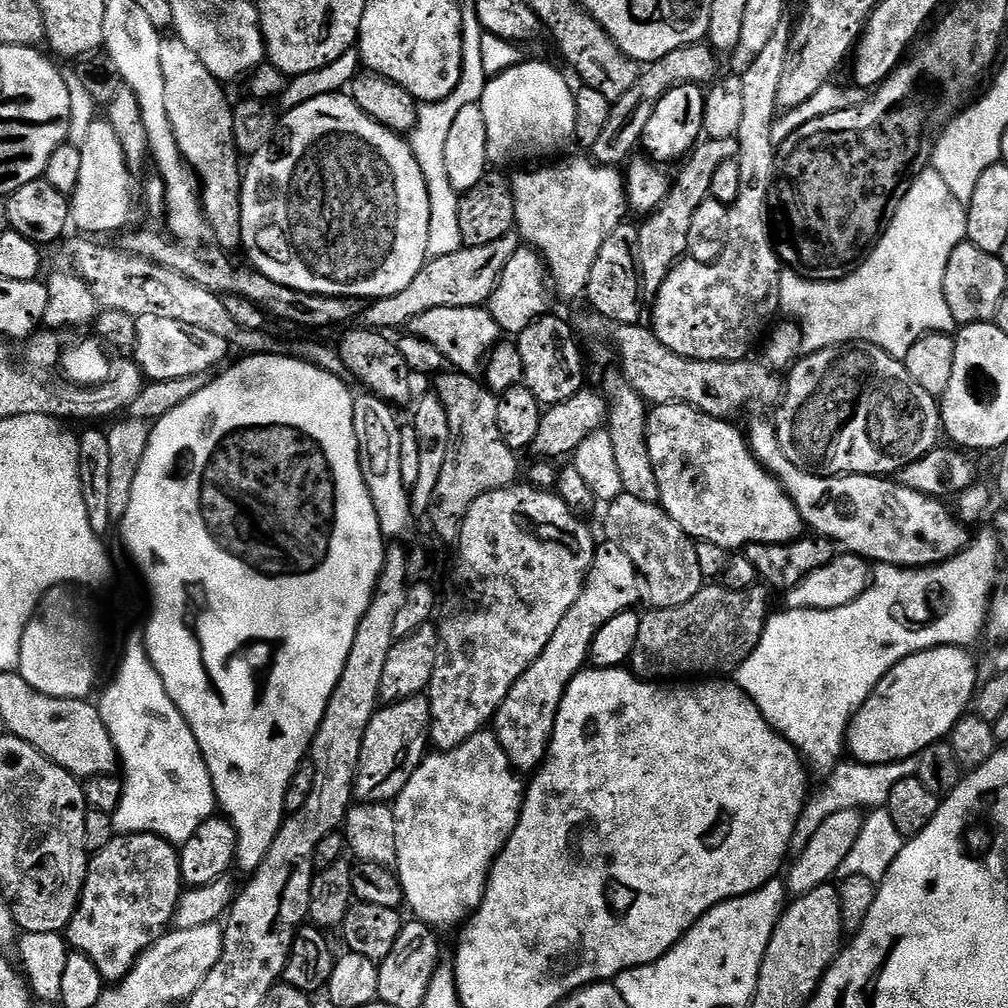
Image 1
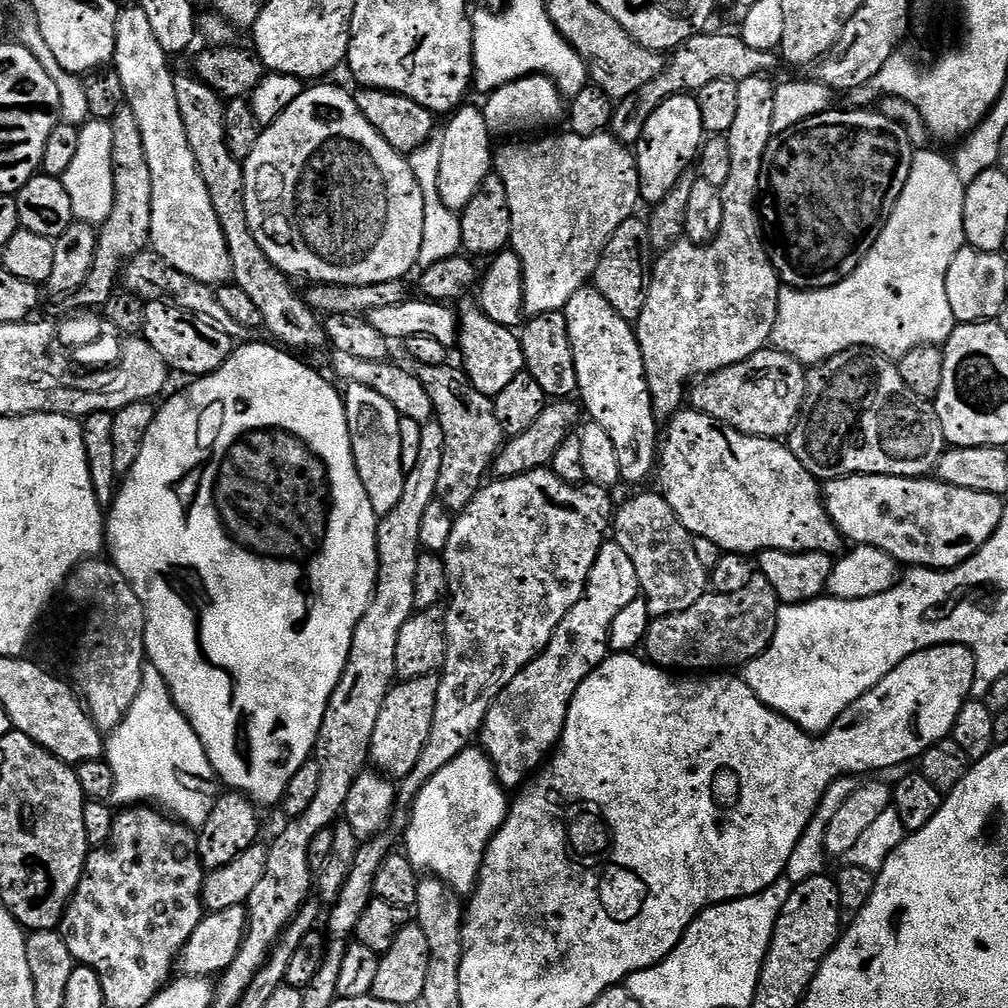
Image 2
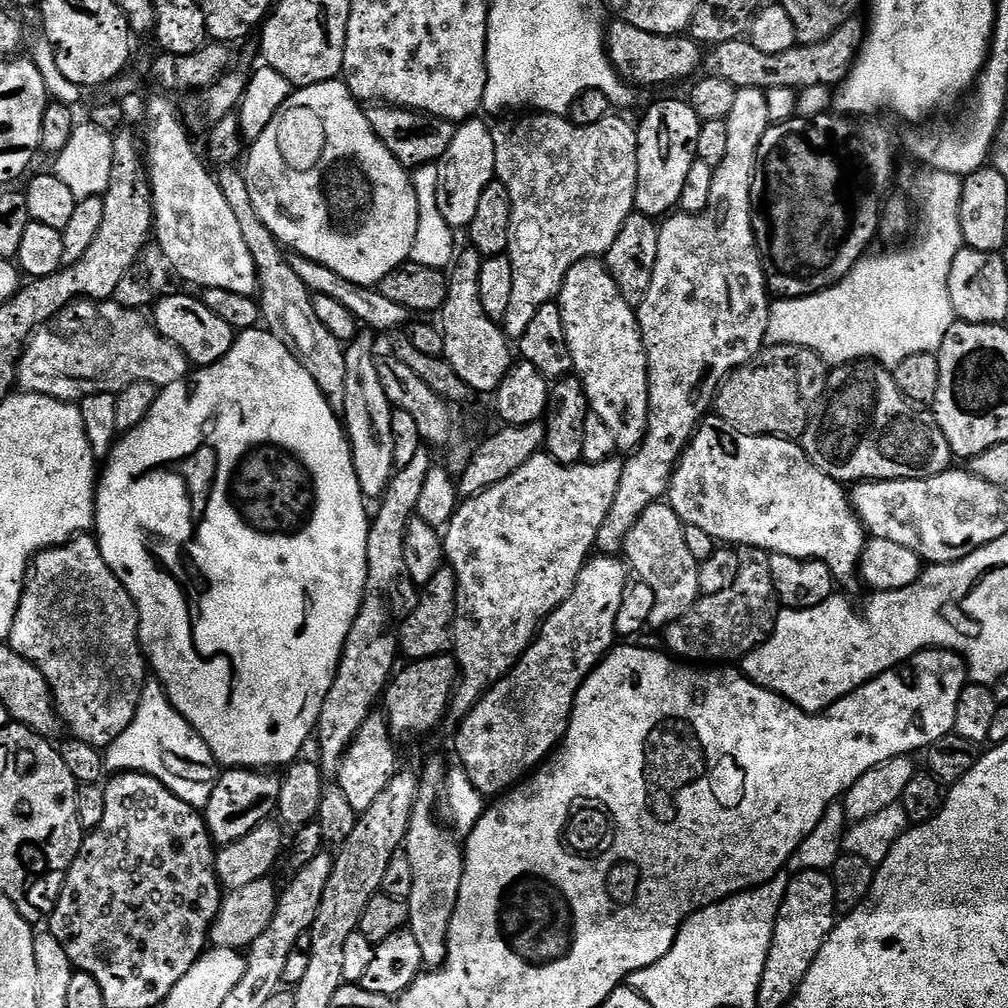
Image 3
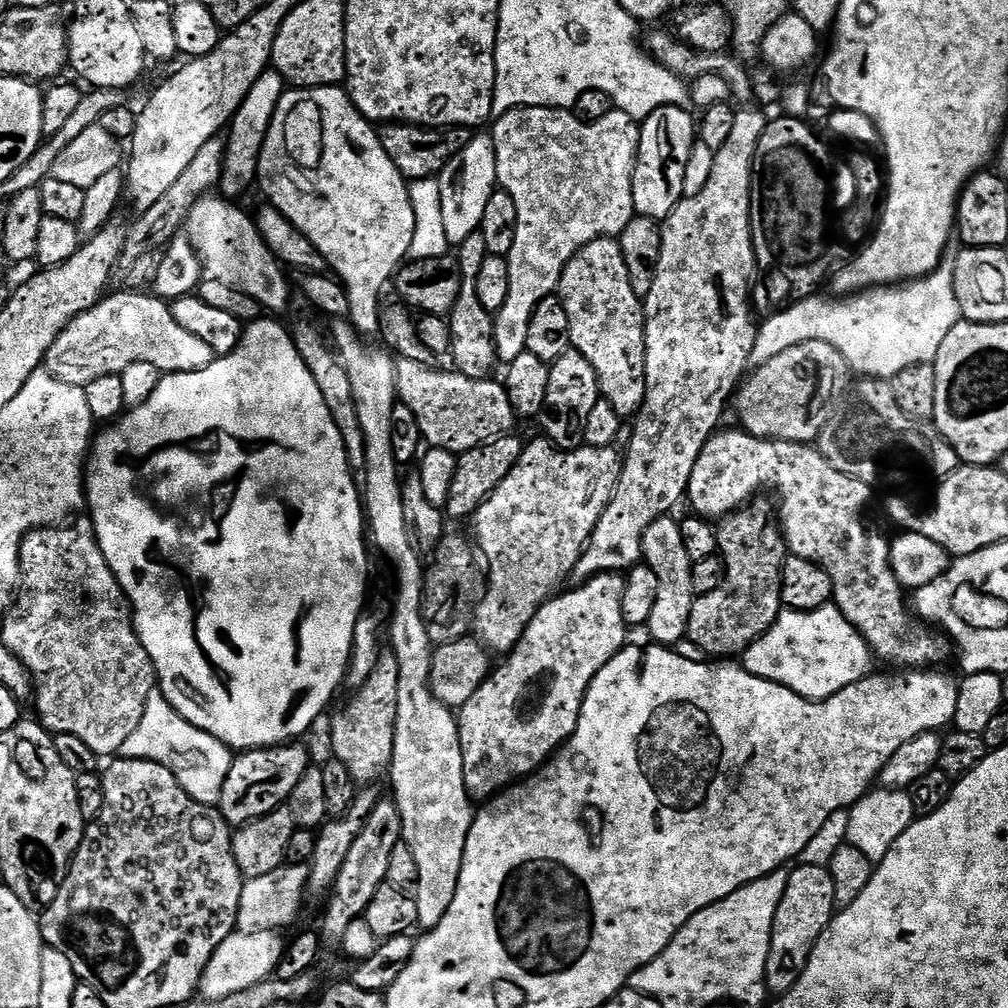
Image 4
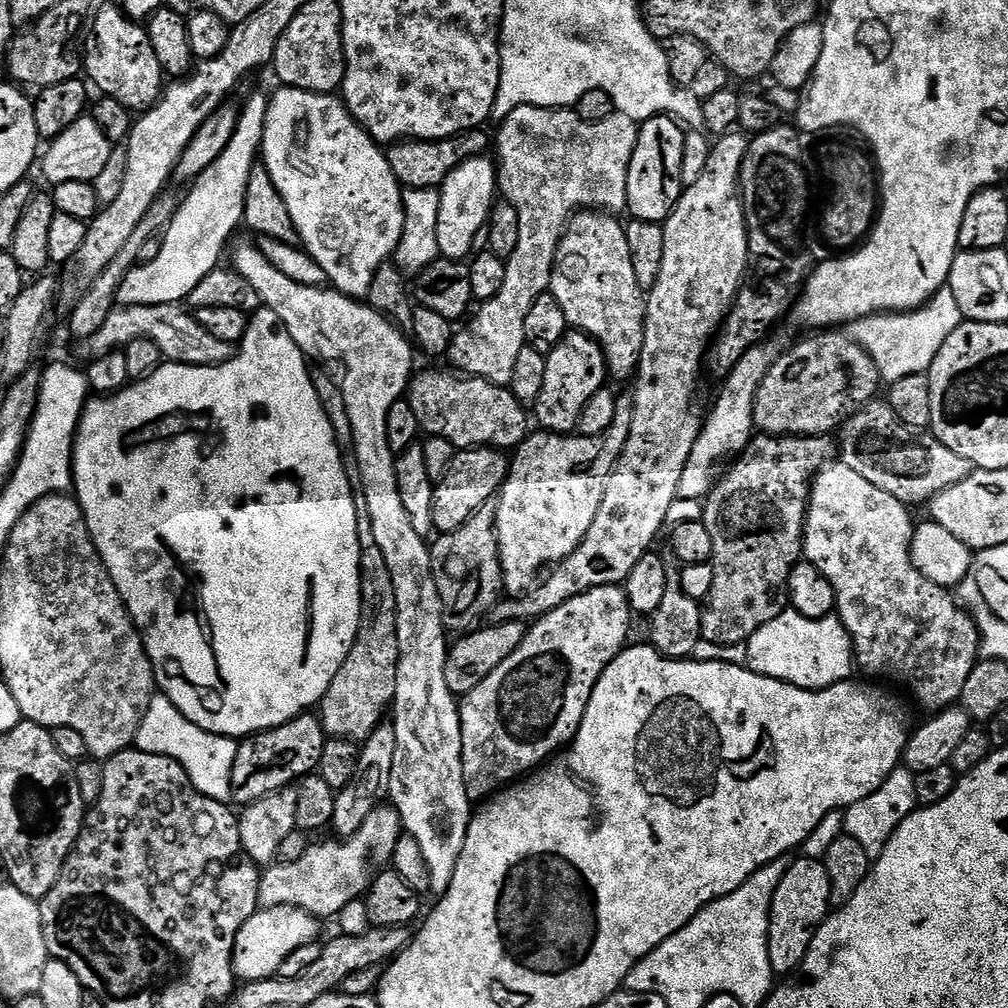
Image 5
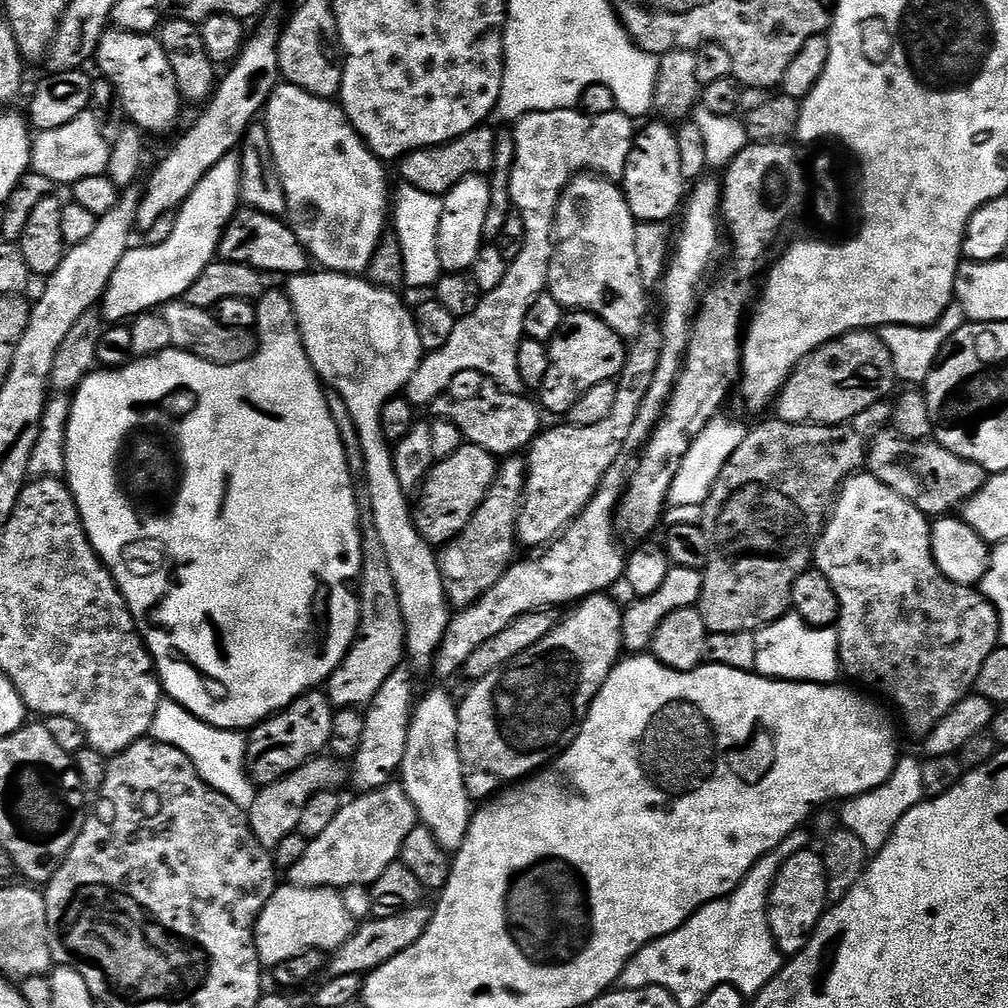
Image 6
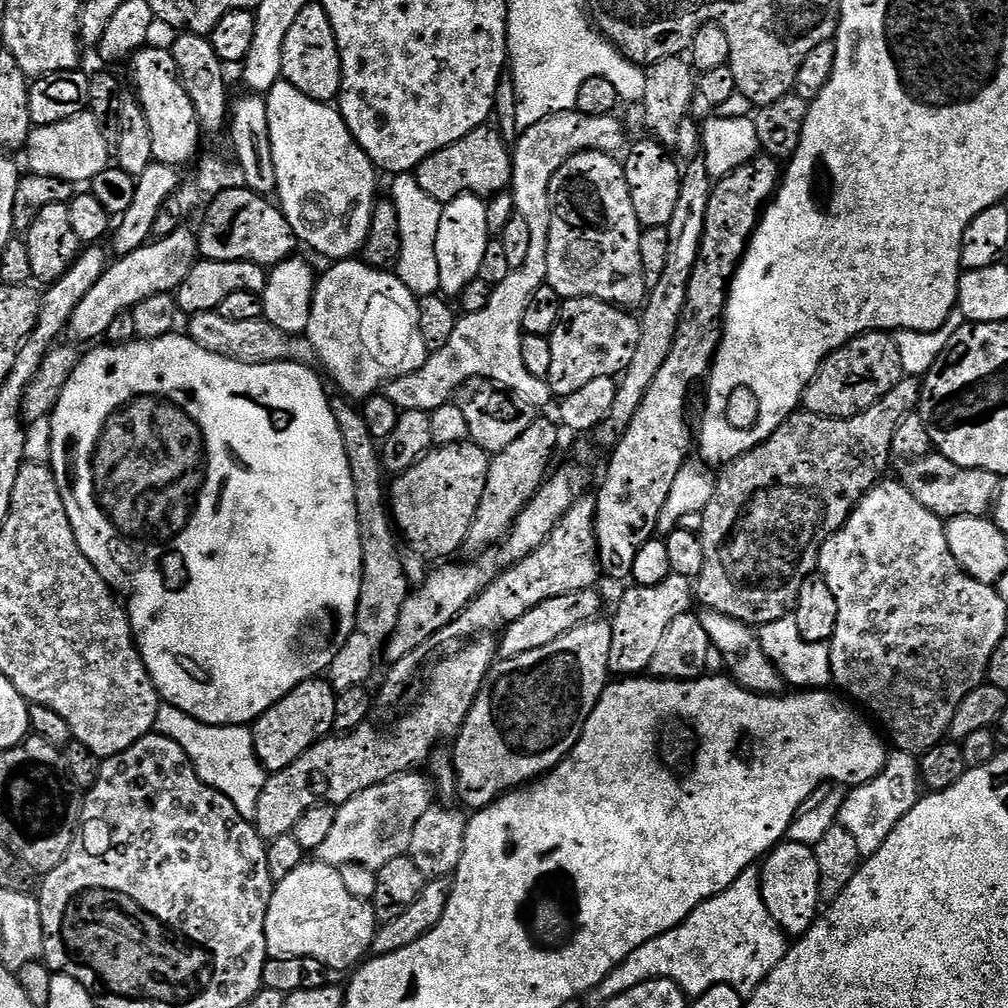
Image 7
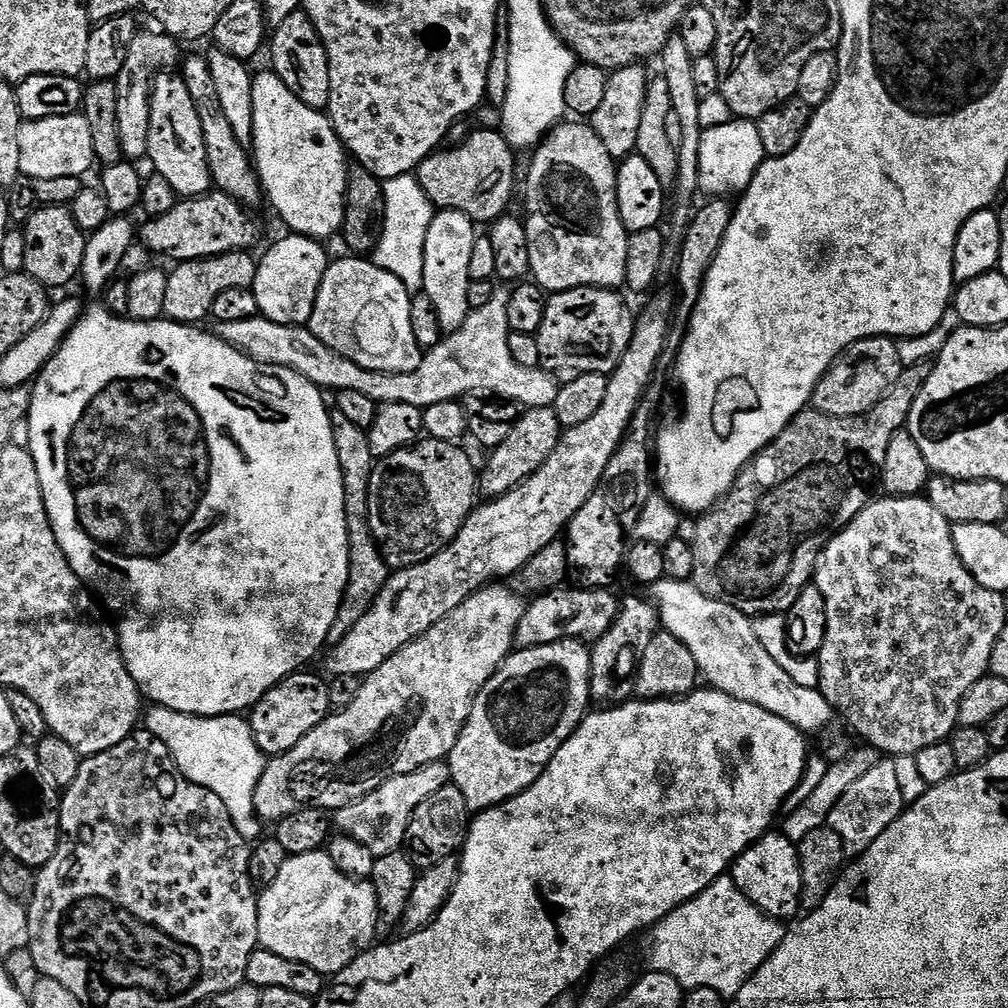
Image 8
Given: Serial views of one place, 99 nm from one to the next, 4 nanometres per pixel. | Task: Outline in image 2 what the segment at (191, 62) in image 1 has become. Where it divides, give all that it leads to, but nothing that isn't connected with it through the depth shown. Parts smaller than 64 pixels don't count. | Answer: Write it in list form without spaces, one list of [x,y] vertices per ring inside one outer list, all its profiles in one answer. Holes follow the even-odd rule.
[[[195,74],[177,75],[174,82],[174,94],[178,94],[178,111],[182,114],[182,126],[186,126],[186,142],[190,142],[190,150],[194,150],[194,162],[198,162],[202,182],[206,182],[206,190],[210,190],[210,200],[214,202],[214,212],[218,214],[218,222],[222,222],[222,230],[226,234],[226,246],[230,250],[230,258],[232,259],[232,280],[242,290],[246,290],[246,295],[257,304],[258,311],[262,313],[264,328],[273,336],[270,337],[277,345],[288,350],[325,347],[326,337],[321,317],[310,310],[303,295],[292,289],[293,281],[285,276],[282,270],[278,270],[278,266],[274,266],[274,262],[270,262],[270,258],[266,256],[262,246],[258,246],[258,242],[254,240],[254,234],[250,230],[246,218],[244,165],[234,158],[234,154],[230,154],[230,146],[228,145],[226,114],[224,113],[225,98],[204,84]]]

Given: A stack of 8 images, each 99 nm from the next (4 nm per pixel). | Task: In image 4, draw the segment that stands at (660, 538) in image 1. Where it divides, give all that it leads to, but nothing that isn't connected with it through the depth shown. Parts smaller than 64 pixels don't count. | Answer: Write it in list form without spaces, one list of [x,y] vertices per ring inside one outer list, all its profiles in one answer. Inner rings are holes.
[[[671,515],[659,518],[646,530],[644,535],[643,563],[648,565],[654,574],[658,574],[658,602],[654,602],[654,611],[650,614],[646,631],[653,636],[660,646],[676,646],[688,635],[690,610],[694,593],[692,590],[692,559],[686,554],[686,542],[682,542],[680,520]]]

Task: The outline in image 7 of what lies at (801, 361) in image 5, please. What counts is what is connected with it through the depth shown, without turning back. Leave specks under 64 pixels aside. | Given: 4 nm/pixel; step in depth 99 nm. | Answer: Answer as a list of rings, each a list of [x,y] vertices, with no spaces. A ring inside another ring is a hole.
[[[884,330],[864,332],[841,343],[836,351],[824,358],[812,381],[804,389],[802,404],[807,411],[819,416],[849,420],[851,416],[856,416],[859,412],[864,412],[870,406],[877,404],[900,381],[903,372],[904,367],[900,361],[895,339]]]

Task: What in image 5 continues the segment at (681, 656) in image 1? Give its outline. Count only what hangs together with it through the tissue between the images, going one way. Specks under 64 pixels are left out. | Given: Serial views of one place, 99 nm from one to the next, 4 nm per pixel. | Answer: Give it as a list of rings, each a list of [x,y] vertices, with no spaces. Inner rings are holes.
[[[767,434],[753,435],[748,447],[739,453],[736,465],[725,474],[722,480],[717,479],[712,485],[712,491],[708,493],[703,501],[704,513],[702,519],[706,530],[710,530],[710,542],[714,542],[712,551],[711,566],[714,570],[714,586],[710,586],[710,594],[700,604],[700,634],[705,645],[717,644],[720,648],[728,648],[731,644],[743,645],[766,622],[774,622],[780,613],[785,611],[786,596],[785,589],[788,587],[788,579],[794,570],[794,566],[801,563],[804,550],[804,520],[808,516],[808,497],[812,494],[812,481],[817,475],[824,471],[829,464],[833,463],[838,456],[838,444],[831,435],[826,436],[770,436]]]

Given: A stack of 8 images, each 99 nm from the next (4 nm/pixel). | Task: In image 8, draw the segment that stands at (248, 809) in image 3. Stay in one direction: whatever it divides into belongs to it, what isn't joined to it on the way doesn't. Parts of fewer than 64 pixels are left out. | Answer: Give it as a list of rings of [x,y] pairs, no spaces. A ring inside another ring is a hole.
[[[301,670],[287,676],[250,709],[250,723],[254,742],[265,757],[280,756],[290,751],[314,726],[318,726],[333,711],[330,702],[329,681],[323,675],[315,676],[312,670]]]

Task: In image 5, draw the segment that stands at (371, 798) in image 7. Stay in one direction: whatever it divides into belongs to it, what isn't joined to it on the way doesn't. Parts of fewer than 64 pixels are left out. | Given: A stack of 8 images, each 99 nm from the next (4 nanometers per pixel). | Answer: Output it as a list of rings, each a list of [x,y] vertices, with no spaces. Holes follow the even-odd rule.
[[[385,802],[373,810],[358,826],[353,836],[331,838],[321,844],[309,843],[306,854],[298,862],[275,863],[263,869],[260,877],[260,902],[263,907],[294,906],[306,910],[311,916],[339,917],[342,906],[358,900],[367,892],[373,875],[372,856],[384,862],[391,861],[392,851],[402,834],[398,810]]]

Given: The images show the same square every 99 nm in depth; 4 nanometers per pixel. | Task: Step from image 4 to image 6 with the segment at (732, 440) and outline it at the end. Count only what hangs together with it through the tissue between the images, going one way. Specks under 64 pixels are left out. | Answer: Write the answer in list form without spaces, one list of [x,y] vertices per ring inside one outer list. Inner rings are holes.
[[[871,474],[849,476],[840,487],[824,525],[824,530],[816,542],[814,564],[818,571],[828,579],[840,603],[840,619],[838,621],[840,650],[838,655],[843,675],[857,680],[857,682],[852,681],[857,685],[865,684],[865,686],[860,685],[865,689],[873,688],[874,691],[881,692],[900,711],[900,716],[904,719],[909,734],[920,736],[919,738],[927,738],[934,730],[934,726],[938,726],[938,722],[942,722],[942,718],[946,718],[946,714],[950,714],[950,710],[954,710],[954,706],[958,706],[958,702],[962,702],[975,689],[976,679],[982,670],[982,665],[1000,644],[1000,615],[997,614],[996,607],[975,587],[967,584],[955,584],[953,580],[940,573],[936,559],[932,557],[932,524],[929,517],[925,516],[923,512],[919,512],[906,498],[902,498],[897,492],[890,490],[890,486],[878,482],[878,478],[874,478]]]

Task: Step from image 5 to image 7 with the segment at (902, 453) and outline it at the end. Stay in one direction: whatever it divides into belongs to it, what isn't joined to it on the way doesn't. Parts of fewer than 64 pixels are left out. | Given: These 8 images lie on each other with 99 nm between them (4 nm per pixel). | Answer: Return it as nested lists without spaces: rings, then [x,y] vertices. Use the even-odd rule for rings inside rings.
[[[935,450],[913,459],[904,468],[902,483],[926,510],[943,518],[945,521],[953,520],[956,516],[982,516],[987,517],[993,511],[996,495],[1000,492],[1002,477],[990,470],[977,468],[963,468],[958,462],[950,462],[942,453]]]

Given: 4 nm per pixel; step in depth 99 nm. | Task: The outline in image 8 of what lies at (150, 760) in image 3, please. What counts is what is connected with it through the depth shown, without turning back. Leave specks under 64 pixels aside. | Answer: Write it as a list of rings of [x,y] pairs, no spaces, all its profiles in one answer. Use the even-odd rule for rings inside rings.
[[[159,706],[149,709],[146,712],[147,731],[156,735],[172,751],[176,765],[188,779],[222,798],[226,810],[230,810],[234,826],[238,826],[249,842],[255,841],[261,835],[262,821],[256,814],[254,794],[264,773],[266,757],[254,742],[251,723],[240,714],[191,716]]]

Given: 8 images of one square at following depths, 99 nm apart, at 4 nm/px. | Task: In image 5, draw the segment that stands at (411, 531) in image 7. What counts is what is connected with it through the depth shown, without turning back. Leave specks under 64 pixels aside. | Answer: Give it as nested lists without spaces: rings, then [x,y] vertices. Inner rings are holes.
[[[470,448],[455,453],[448,471],[440,477],[434,494],[434,526],[443,534],[458,530],[478,506],[489,503],[499,493],[500,485],[508,477],[510,460],[503,451],[494,448]]]

